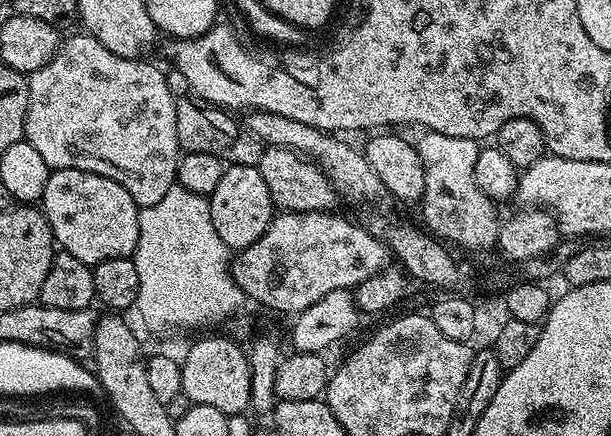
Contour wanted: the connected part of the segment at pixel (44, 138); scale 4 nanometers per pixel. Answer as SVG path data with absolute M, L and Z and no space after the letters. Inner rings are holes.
M79 34L74 36L69 43L67 40L56 52L56 56L46 65L42 65L42 69L31 72L27 76L28 112L26 113L26 125L24 126L24 139L30 145L34 145L34 149L38 149L42 161L46 161L46 165L50 169L57 171L78 169L79 171L98 173L110 181L118 181L118 185L122 185L122 189L126 189L126 193L130 193L130 197L136 202L137 208L158 205L158 201L162 201L162 197L166 197L169 189L177 186L176 170L180 164L182 154L178 145L178 129L176 128L176 95L168 83L168 76L163 70L160 72L154 64L143 63L143 58L127 59L126 57L118 57L114 53L110 53L110 49L102 46L93 35Z

